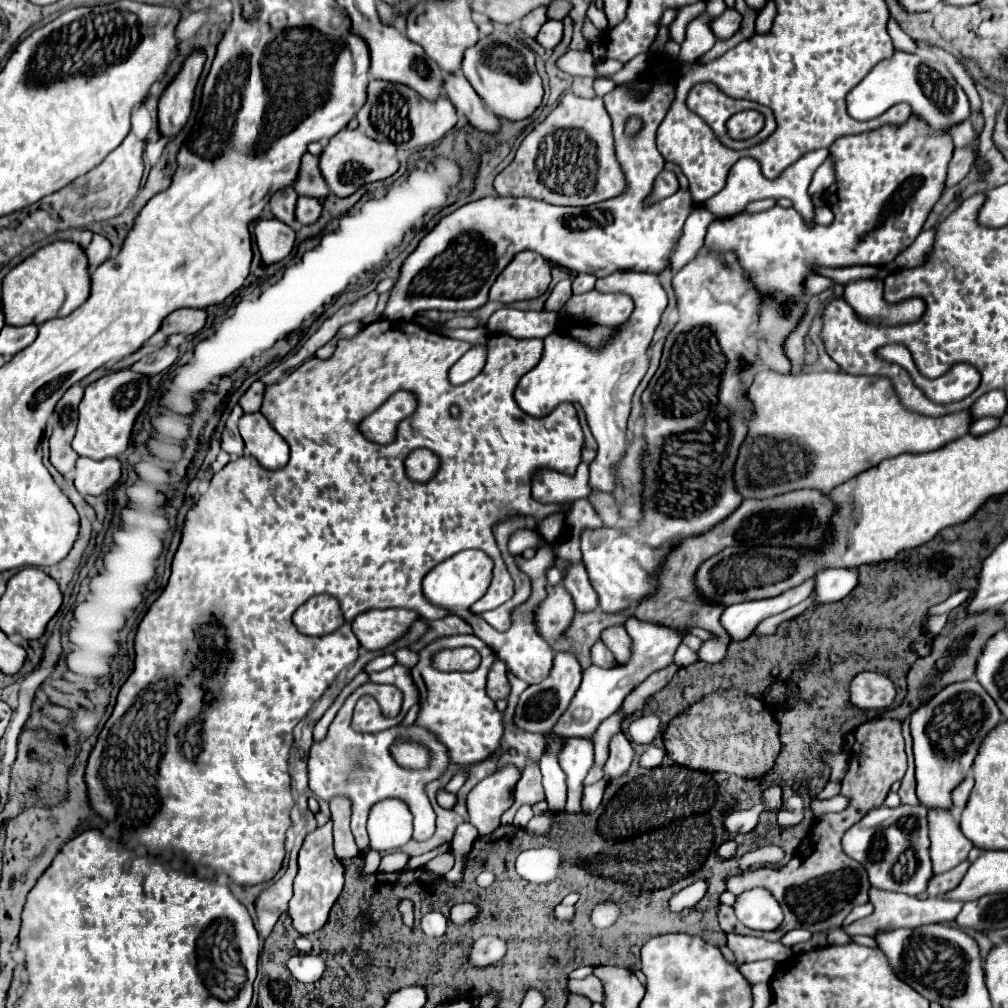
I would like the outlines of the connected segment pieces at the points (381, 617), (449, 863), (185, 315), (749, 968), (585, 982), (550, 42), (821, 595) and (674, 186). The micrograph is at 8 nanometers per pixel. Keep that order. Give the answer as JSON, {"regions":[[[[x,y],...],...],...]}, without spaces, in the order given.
{"regions":[[[[367,610],[351,622],[351,628],[363,648],[381,650],[393,644],[411,626],[415,618],[419,618],[419,614],[413,610]]],[[[441,854],[433,860],[429,860],[425,864],[425,868],[429,868],[429,872],[435,872],[437,876],[443,877],[454,865],[454,857],[452,854]]],[[[181,308],[181,310],[175,310],[171,312],[163,324],[161,324],[161,332],[165,336],[171,336],[171,334],[195,334],[199,332],[203,326],[205,326],[205,318],[207,318],[207,312],[205,310],[191,310],[191,308]]],[[[759,960],[759,962],[747,962],[741,964],[739,970],[743,972],[743,976],[751,982],[751,984],[759,984],[759,982],[767,982],[773,974],[773,962],[771,960]]],[[[593,974],[587,978],[581,978],[581,980],[569,980],[569,992],[583,994],[583,996],[591,998],[593,1002],[603,1002],[603,986]]],[[[547,20],[539,34],[537,34],[537,42],[543,46],[543,48],[555,48],[559,42],[561,42],[561,36],[563,36],[563,22],[557,22],[557,20]]],[[[833,568],[827,572],[819,572],[815,576],[815,586],[813,586],[813,602],[807,610],[813,610],[821,604],[837,602],[843,600],[857,584],[857,570],[843,570],[843,568]]],[[[663,170],[663,172],[655,178],[653,190],[651,190],[651,194],[649,194],[649,202],[651,202],[651,204],[657,204],[657,202],[661,202],[661,200],[673,196],[677,190],[679,190],[677,176],[675,176],[673,172]]]]}

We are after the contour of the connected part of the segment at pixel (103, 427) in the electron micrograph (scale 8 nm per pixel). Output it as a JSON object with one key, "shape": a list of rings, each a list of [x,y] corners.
{"shape":[[[129,368],[111,372],[99,378],[97,382],[89,384],[79,404],[79,426],[73,438],[73,450],[79,456],[91,460],[121,456],[125,452],[125,446],[129,446],[135,420],[139,412],[145,408],[147,400],[149,400],[149,376],[131,372]]]}

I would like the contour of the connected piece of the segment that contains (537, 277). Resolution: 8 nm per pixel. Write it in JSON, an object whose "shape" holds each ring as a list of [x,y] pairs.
{"shape":[[[521,252],[499,274],[489,300],[511,304],[541,296],[552,281],[551,264],[537,252]]]}

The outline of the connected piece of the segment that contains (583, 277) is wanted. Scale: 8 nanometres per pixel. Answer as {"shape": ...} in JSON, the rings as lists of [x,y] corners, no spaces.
{"shape":[[[577,274],[573,278],[573,294],[583,294],[583,292],[589,292],[593,290],[597,278],[593,274]]]}

